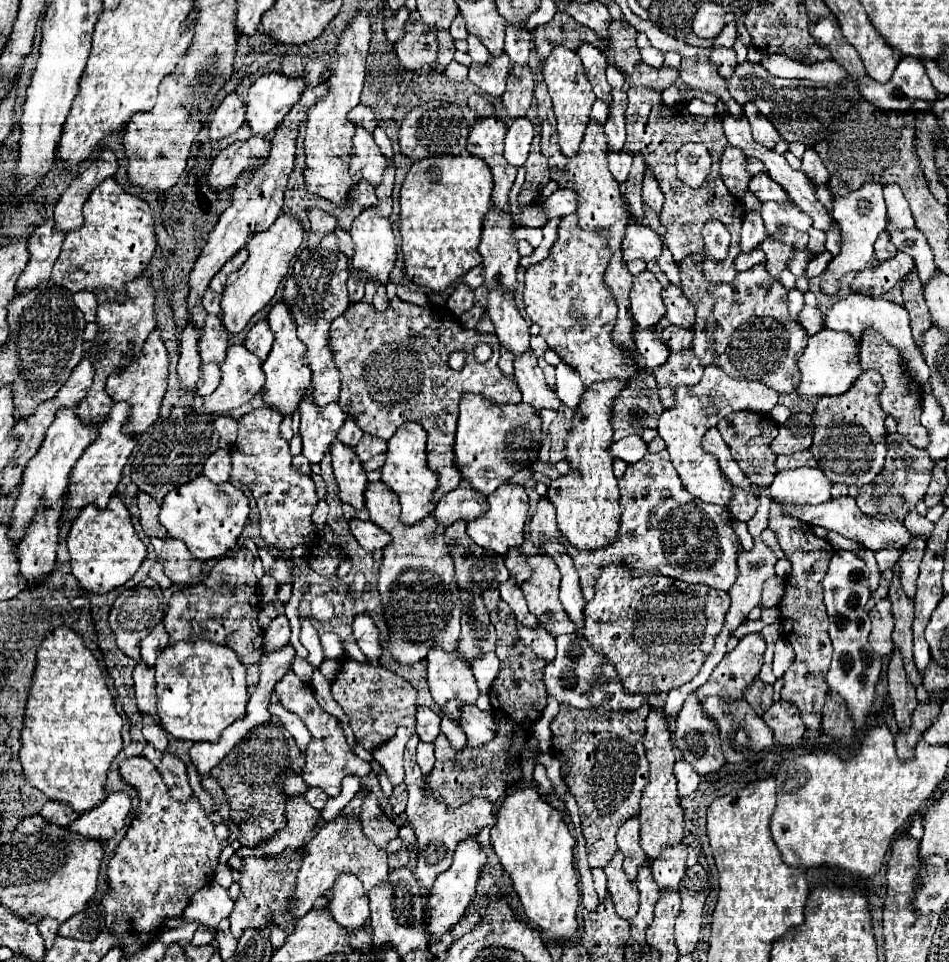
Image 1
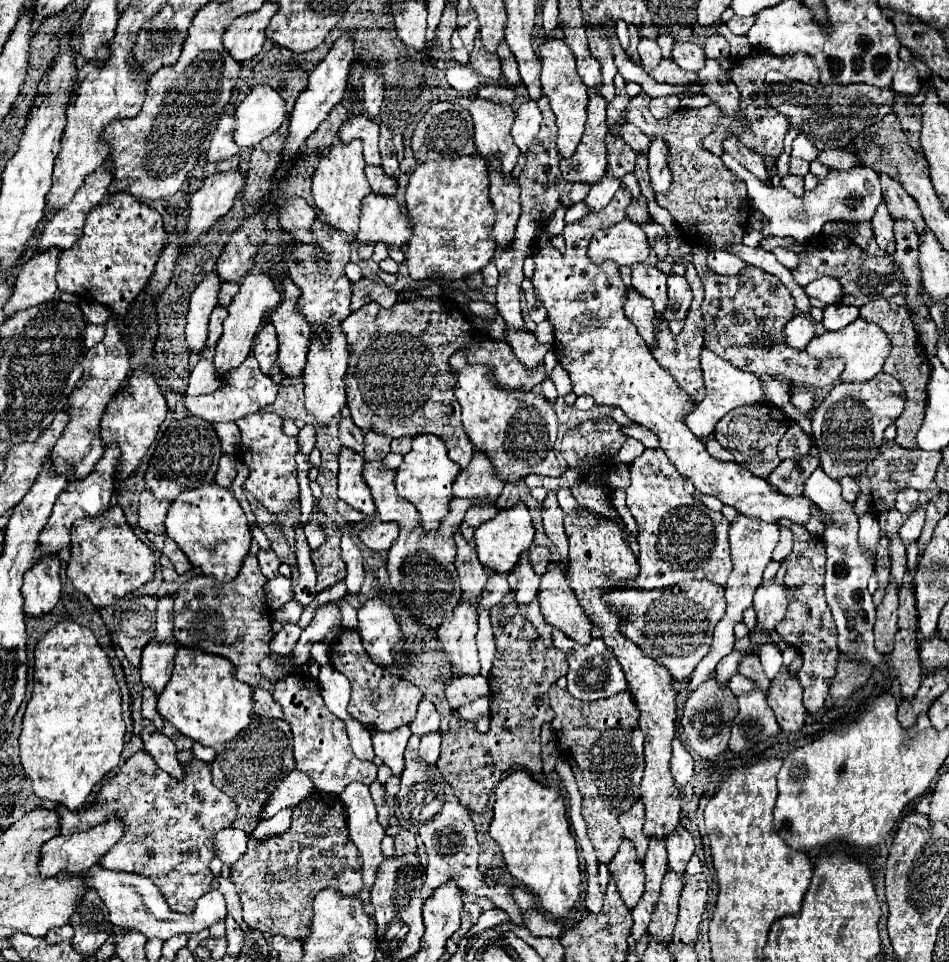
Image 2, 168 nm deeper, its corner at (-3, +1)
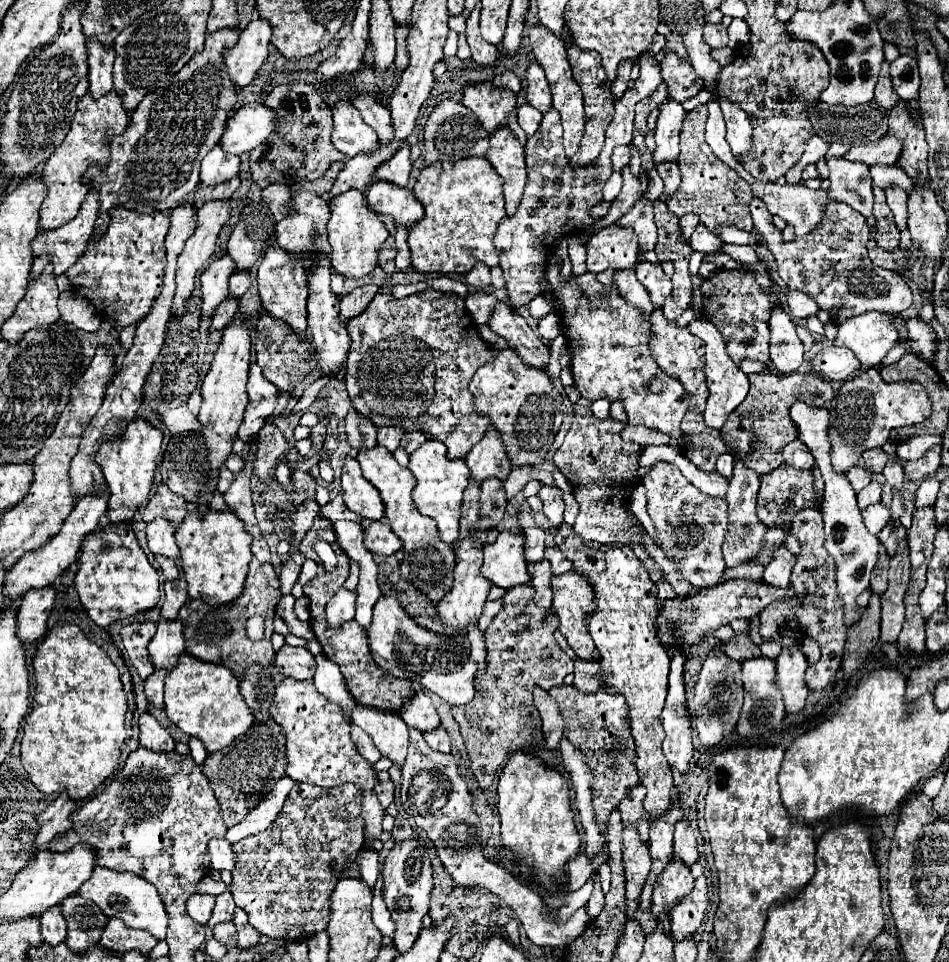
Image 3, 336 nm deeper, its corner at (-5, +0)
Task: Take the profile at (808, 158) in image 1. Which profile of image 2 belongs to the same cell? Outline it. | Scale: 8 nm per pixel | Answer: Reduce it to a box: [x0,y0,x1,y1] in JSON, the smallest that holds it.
[817,150,857,170]

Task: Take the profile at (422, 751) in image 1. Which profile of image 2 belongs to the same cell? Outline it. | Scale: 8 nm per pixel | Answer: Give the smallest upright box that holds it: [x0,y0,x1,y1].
[419,734,441,764]

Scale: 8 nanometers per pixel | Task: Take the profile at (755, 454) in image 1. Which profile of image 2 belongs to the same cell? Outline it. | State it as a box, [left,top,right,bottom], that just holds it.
[715,404,789,478]

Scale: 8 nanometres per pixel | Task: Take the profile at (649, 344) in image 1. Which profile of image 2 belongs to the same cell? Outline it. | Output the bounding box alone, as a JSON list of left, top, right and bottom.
[625,290,657,348]

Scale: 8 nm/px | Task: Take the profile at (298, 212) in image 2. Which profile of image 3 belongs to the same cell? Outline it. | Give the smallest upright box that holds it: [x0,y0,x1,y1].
[261,183,289,221]

